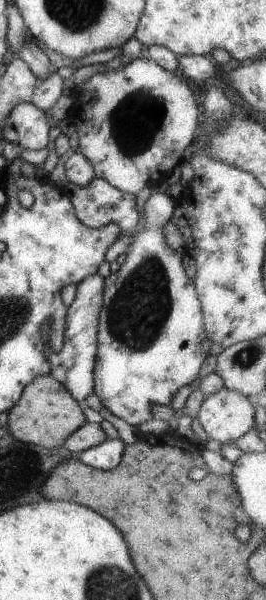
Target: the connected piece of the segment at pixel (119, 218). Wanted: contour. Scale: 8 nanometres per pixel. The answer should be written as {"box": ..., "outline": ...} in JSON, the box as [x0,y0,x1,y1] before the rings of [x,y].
{"box":[65,176,139,235],"outline":[[[96,176],[91,179],[88,185],[82,187],[76,184],[68,184],[65,191],[74,208],[75,216],[86,227],[97,228],[107,223],[116,223],[116,225],[119,225],[119,235],[129,231],[135,231],[139,213],[134,204],[135,196],[132,194],[124,193]]]}

